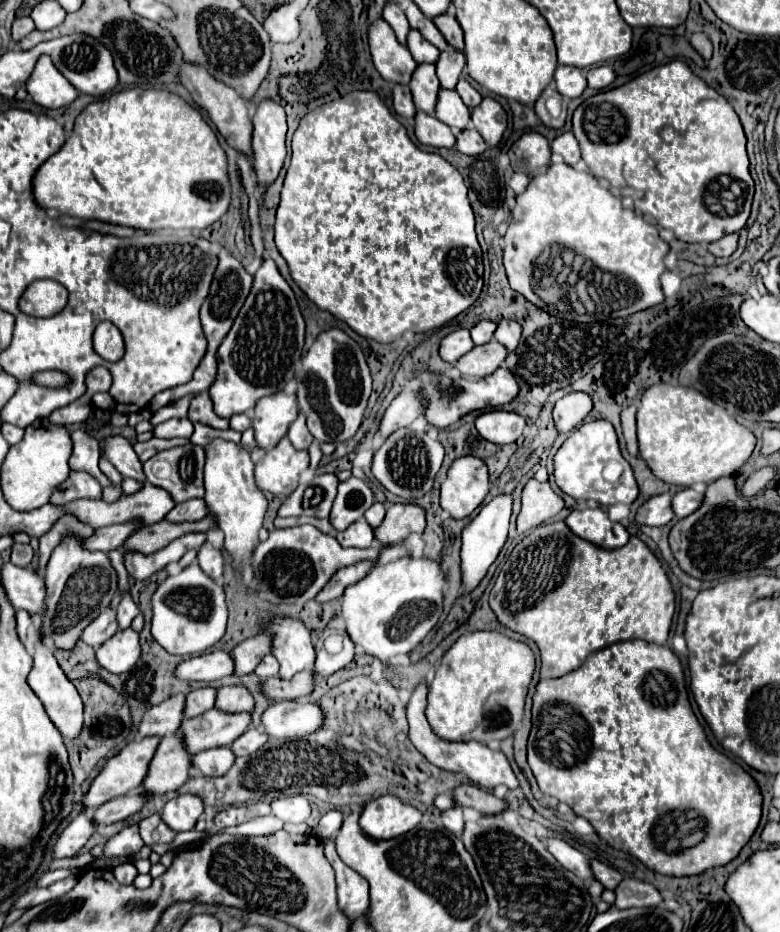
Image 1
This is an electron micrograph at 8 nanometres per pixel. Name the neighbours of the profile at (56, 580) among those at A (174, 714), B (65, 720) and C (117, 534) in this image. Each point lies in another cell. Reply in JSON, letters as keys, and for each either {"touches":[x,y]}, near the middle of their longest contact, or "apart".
{"A":"apart","B":{"touches":[47,642]},"C":{"touches":[91,550]}}

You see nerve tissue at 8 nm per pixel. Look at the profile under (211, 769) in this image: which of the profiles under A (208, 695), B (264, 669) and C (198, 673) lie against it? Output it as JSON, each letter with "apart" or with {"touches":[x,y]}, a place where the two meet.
{"A":"apart","B":"apart","C":"apart"}

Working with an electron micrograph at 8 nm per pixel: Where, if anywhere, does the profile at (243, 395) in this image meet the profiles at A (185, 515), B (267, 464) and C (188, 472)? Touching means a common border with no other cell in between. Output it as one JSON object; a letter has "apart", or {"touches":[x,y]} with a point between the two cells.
{"A":"apart","B":"apart","C":"apart"}

